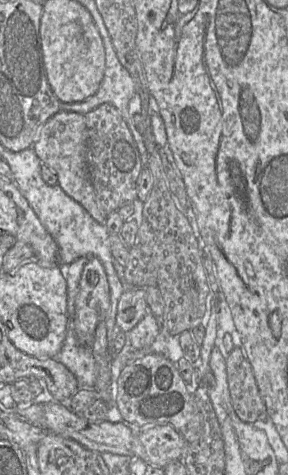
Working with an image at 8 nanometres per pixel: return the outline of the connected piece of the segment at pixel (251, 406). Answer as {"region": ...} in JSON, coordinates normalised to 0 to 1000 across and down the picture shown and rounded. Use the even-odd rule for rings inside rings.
{"region":[[[813,731],[785,754],[785,783],[809,861],[833,884],[854,891],[924,884],[924,853],[840,731]]]}

